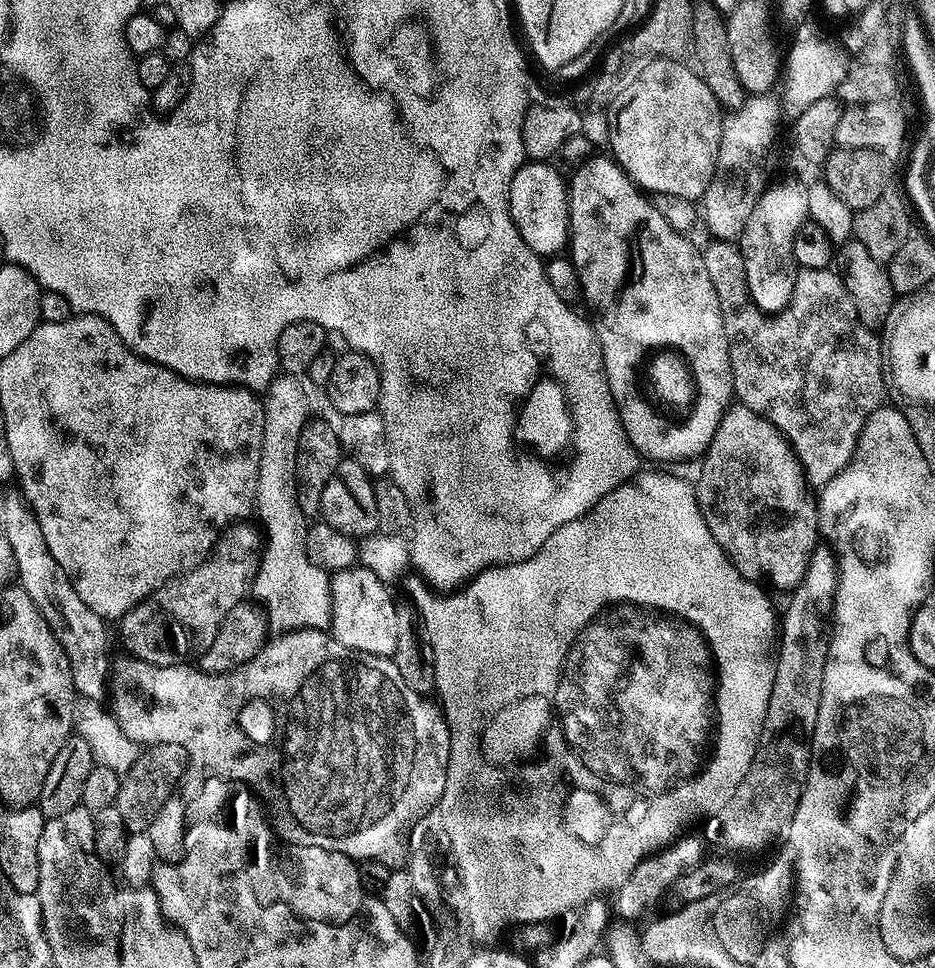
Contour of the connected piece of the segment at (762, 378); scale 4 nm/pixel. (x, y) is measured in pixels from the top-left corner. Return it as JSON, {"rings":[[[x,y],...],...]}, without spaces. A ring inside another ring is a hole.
{"rings":[[[732,246],[728,252],[728,256],[732,259],[732,272],[736,275],[736,296],[740,301],[737,304],[721,303],[720,313],[722,314],[722,326],[726,330],[726,338],[728,339],[728,353],[730,354],[730,370],[732,371],[732,390],[735,399],[746,405],[750,410],[754,410],[760,416],[766,419],[778,431],[788,439],[788,443],[792,446],[792,451],[796,453],[796,457],[800,460],[800,465],[804,467],[804,478],[809,485],[822,486],[834,477],[852,460],[852,451],[856,448],[856,437],[864,425],[864,419],[874,409],[881,407],[885,403],[884,400],[884,384],[886,388],[886,360],[882,355],[882,340],[873,329],[867,328],[861,322],[854,310],[854,302],[850,298],[850,294],[846,290],[844,281],[831,267],[827,268],[800,268],[796,274],[796,281],[792,290],[790,302],[780,312],[771,314],[762,311],[757,304],[752,303],[750,294],[748,293],[748,283],[744,277],[744,259],[740,257],[739,247]]]}

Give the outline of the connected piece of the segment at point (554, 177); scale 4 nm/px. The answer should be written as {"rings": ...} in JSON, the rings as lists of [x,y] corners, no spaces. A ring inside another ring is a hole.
{"rings":[[[525,162],[514,174],[508,191],[508,205],[514,226],[522,234],[522,242],[542,258],[563,253],[570,244],[568,226],[569,185],[560,172],[548,162]]]}

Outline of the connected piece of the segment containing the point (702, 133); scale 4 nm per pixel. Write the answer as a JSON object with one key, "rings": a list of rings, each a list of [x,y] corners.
{"rings":[[[659,59],[649,63],[622,94],[607,108],[610,155],[632,183],[648,194],[678,195],[696,202],[710,186],[716,169],[718,146],[722,138],[721,104],[699,71],[687,68],[679,59]]]}

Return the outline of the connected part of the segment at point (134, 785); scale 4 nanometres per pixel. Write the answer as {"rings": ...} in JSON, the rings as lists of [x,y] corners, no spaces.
{"rings":[[[149,744],[130,766],[127,774],[120,777],[120,789],[114,807],[122,814],[122,822],[129,833],[147,832],[150,822],[162,810],[162,806],[177,791],[180,779],[188,772],[188,755],[180,744]]]}

